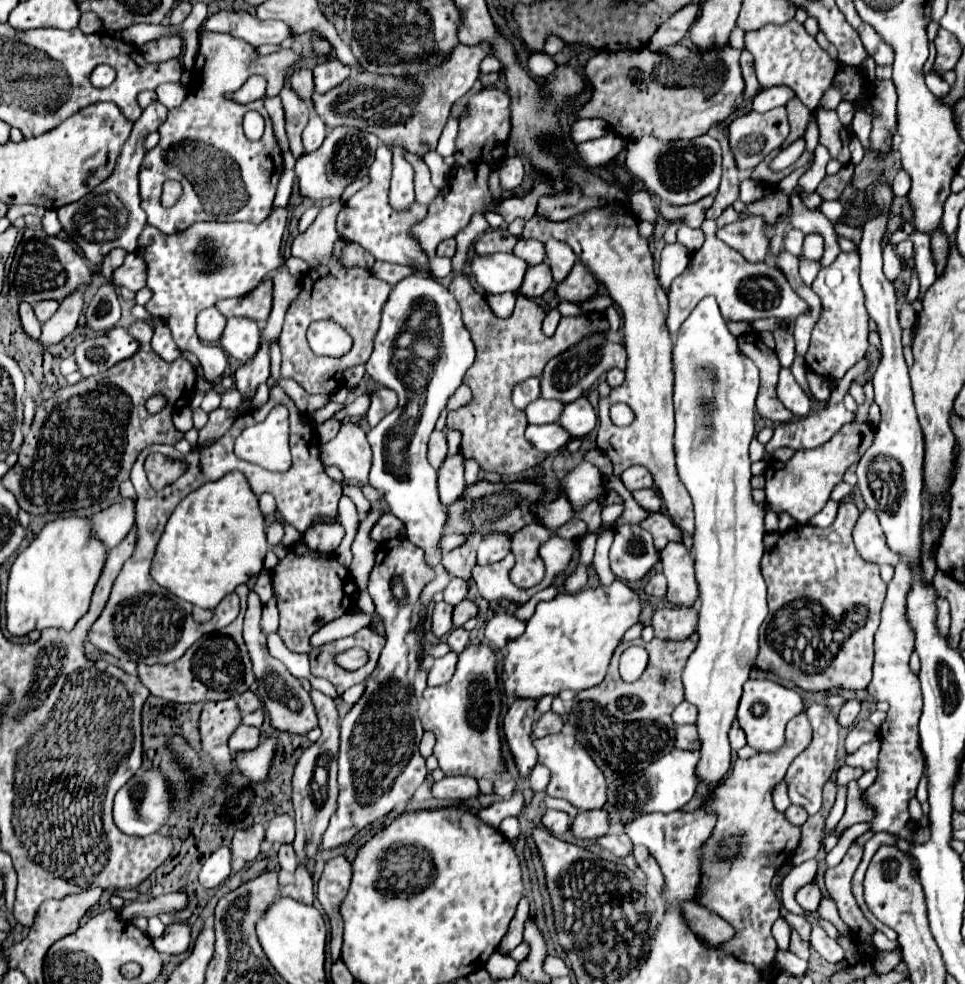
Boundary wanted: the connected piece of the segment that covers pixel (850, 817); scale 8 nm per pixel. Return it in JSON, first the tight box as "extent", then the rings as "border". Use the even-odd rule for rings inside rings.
{"extent":[835,782,877,834],"border":[[[851,782],[847,790],[847,810],[835,828],[837,834],[841,834],[843,830],[847,830],[857,822],[871,822],[875,818],[877,814],[875,808],[863,796],[865,796],[865,790],[861,790],[857,782]]]}

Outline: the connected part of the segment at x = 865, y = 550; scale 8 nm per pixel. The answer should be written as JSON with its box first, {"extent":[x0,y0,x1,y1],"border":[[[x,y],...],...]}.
{"extent":[853,510,899,566],"border":[[[865,510],[859,516],[855,530],[853,530],[853,542],[855,542],[857,552],[863,556],[863,560],[871,564],[895,566],[899,562],[899,556],[889,552],[877,514],[871,510]]]}

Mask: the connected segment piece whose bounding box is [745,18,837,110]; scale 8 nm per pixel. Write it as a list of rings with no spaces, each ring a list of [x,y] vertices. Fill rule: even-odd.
[[[793,18],[781,26],[767,24],[755,32],[747,32],[745,48],[755,58],[755,70],[757,70],[757,80],[759,80],[761,88],[785,84],[795,90],[797,98],[809,110],[819,108],[821,96],[827,92],[827,88],[831,86],[831,80],[837,72],[837,62],[829,56],[827,50],[823,50],[817,44],[817,40],[803,28],[803,24],[799,24]]]

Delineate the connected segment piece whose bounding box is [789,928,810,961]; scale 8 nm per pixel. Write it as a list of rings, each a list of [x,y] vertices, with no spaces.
[[[791,928],[791,939],[789,950],[797,955],[799,958],[808,961],[810,957],[810,943],[801,940],[793,928]]]

